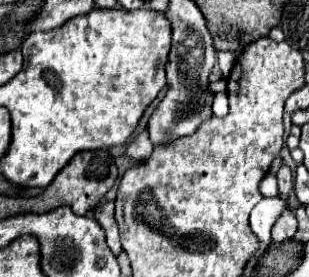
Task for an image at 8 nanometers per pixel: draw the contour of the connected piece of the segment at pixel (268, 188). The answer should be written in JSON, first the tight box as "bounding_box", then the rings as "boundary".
{"bounding_box":[260,175,278,197],"boundary":[[[266,175],[260,181],[260,193],[264,197],[276,197],[278,195],[278,187],[276,187],[276,177],[274,175]]]}

